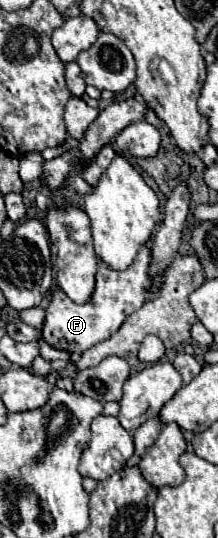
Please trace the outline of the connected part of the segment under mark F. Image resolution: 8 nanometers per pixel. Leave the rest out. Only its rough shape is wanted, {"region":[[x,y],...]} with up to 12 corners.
{"region":[[144,245],[132,269],[98,265],[84,305],[58,289],[42,339],[84,353],[112,337],[154,293]]}

